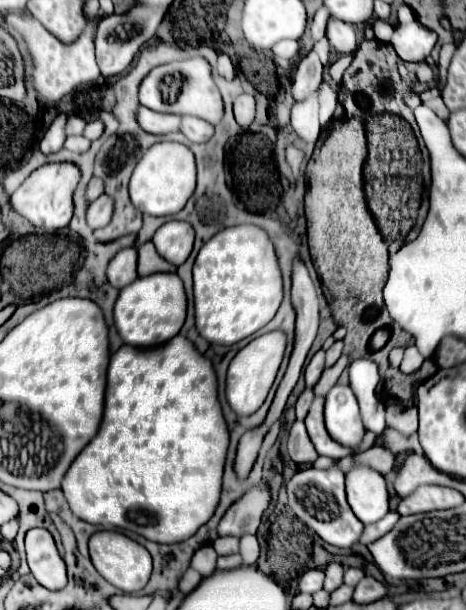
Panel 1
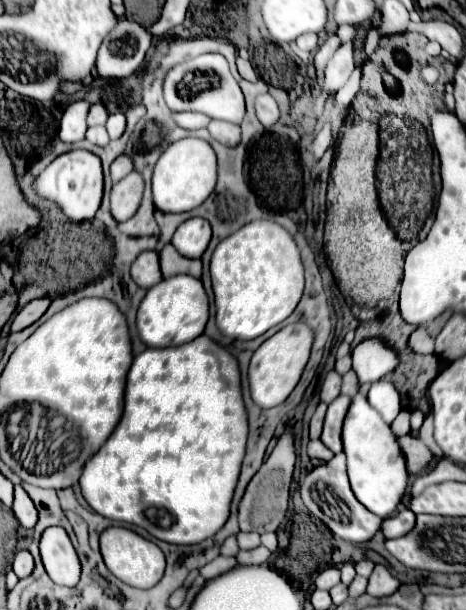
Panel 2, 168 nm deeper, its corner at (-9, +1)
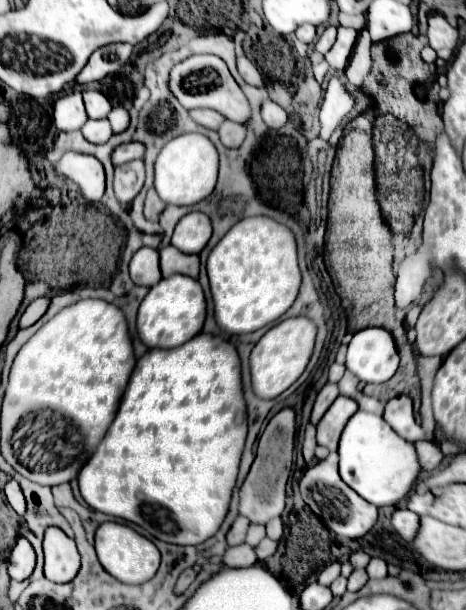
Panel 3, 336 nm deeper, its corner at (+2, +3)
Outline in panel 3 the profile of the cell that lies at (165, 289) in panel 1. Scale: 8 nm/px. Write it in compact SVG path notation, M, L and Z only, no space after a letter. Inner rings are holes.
M176 274L170 278L162 278L158 284L150 288L150 292L146 294L146 298L138 308L136 328L140 340L148 348L176 348L194 338L202 330L204 318L206 318L206 300L198 280Z

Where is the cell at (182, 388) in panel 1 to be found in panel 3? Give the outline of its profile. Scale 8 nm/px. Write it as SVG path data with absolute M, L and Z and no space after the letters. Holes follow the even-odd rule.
M200 332L178 348L148 350L130 374L112 426L78 474L80 494L90 508L134 522L162 542L202 544L226 518L246 430L240 358L230 342Z

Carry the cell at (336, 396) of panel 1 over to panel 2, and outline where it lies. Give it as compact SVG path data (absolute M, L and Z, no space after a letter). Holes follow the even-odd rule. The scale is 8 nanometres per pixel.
M363 394L353 396L351 408L343 424L343 446L347 454L347 470L349 470L351 488L357 500L381 518L393 514L393 510L405 496L409 472L407 472L403 452L399 450L397 436L391 432L391 426L383 422L381 414L369 406Z

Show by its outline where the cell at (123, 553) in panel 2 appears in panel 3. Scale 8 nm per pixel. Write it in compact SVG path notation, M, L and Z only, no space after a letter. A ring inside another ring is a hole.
M104 522L96 530L94 546L96 546L96 554L98 554L98 560L104 566L104 570L124 584L142 584L148 578L152 578L160 566L158 548L148 538L140 536L136 530L132 530L124 524L118 524L118 522Z

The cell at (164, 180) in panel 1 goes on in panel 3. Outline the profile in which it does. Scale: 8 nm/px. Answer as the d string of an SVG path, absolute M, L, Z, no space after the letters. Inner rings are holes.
M182 134L172 138L158 154L154 164L154 188L166 204L192 206L206 196L216 186L218 176L218 152L214 144L204 134Z

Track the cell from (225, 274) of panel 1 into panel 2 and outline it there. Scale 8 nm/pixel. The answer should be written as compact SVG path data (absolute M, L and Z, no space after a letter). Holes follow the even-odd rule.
M253 220L219 242L211 258L217 328L237 340L253 340L281 324L301 300L305 276L293 236L271 220Z

